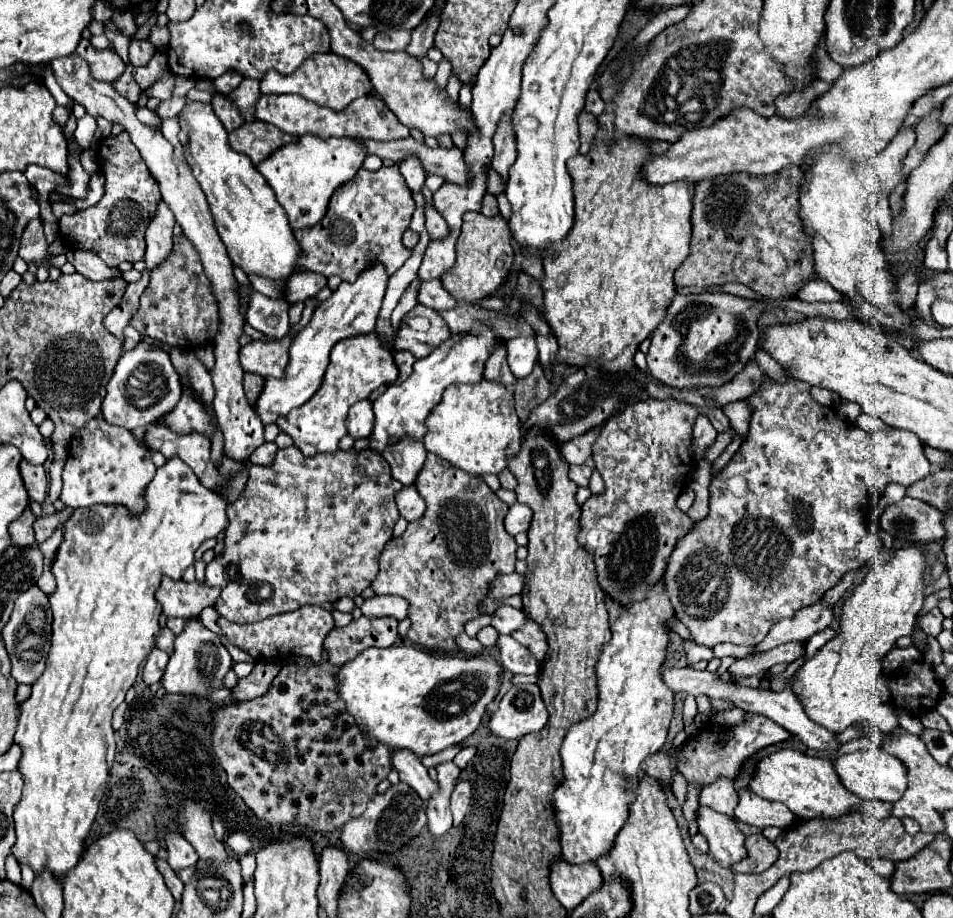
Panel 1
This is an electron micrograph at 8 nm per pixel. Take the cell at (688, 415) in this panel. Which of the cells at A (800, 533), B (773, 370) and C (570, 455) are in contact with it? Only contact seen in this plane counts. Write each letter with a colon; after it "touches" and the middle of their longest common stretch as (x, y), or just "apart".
A: touches (673, 550)
B: apart
C: touches (594, 443)

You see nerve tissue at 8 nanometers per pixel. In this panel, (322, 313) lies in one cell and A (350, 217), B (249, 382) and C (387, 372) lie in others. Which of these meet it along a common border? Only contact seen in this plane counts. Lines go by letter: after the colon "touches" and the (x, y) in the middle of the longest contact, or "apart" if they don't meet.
A: touches (365, 270)
B: touches (259, 392)
C: touches (325, 371)

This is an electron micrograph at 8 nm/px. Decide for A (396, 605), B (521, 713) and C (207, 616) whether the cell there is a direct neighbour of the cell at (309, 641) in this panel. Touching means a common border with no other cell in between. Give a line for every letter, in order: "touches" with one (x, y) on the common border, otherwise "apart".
A: apart
B: apart
C: touches (219, 626)

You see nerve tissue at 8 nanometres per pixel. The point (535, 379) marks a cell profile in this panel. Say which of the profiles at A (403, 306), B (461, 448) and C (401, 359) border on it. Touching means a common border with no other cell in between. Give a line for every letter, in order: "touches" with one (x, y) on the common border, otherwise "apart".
A: apart
B: touches (515, 406)
C: apart

